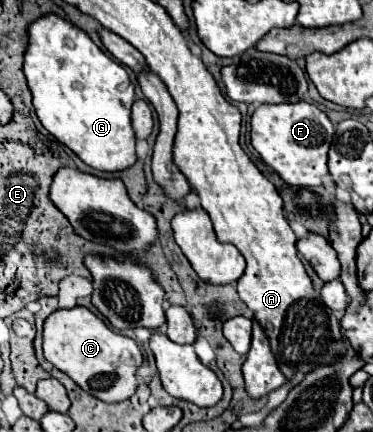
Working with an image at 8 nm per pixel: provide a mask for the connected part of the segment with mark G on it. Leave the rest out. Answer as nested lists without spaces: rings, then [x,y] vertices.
[[[41,16],[35,24],[29,26],[31,42],[25,54],[23,72],[27,76],[33,106],[45,130],[55,136],[61,144],[71,148],[87,166],[99,172],[121,172],[131,168],[137,162],[135,152],[135,132],[131,126],[131,106],[135,102],[135,86],[127,70],[107,56],[93,40],[73,26],[69,20],[59,16]]]

